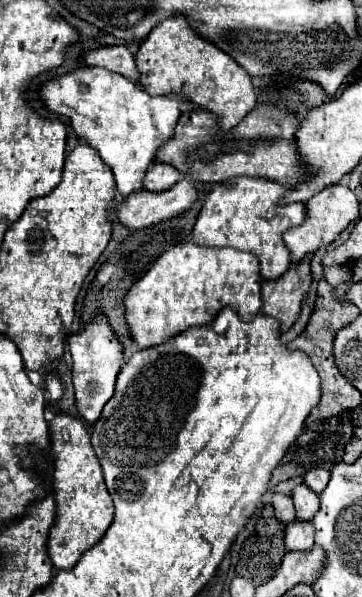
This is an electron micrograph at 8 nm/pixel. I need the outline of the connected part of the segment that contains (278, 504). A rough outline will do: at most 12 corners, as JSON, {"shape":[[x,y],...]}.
{"shape":[[274,493],[272,505],[276,519],[292,523],[294,503],[288,495]]}

